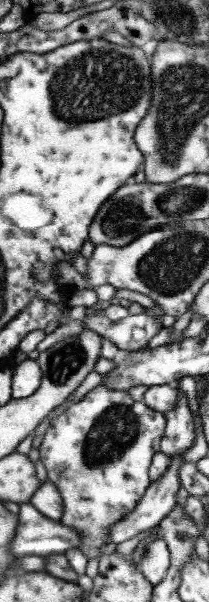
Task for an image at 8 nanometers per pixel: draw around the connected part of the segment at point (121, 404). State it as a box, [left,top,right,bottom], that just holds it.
[40,385,168,559]

